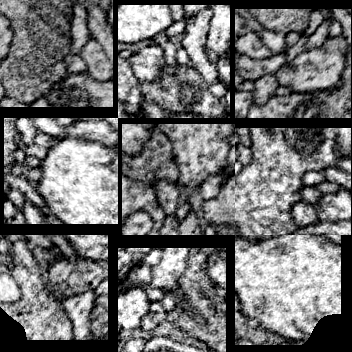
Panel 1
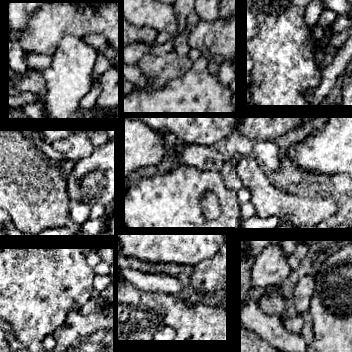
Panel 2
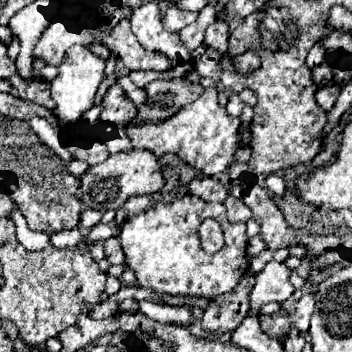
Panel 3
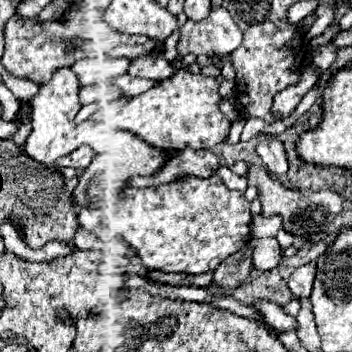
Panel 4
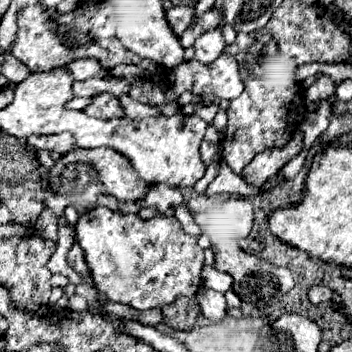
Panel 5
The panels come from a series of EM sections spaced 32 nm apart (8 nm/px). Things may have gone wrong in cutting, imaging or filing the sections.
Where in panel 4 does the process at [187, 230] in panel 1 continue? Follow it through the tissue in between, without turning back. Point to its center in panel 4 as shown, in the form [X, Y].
[306, 214]

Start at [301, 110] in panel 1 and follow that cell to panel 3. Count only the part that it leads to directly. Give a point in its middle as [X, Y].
[288, 126]

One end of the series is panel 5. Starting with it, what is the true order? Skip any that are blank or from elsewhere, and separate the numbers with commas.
5, 4, 2, 3, 1

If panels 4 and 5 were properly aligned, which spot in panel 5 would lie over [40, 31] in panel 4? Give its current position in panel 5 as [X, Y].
[51, 25]

